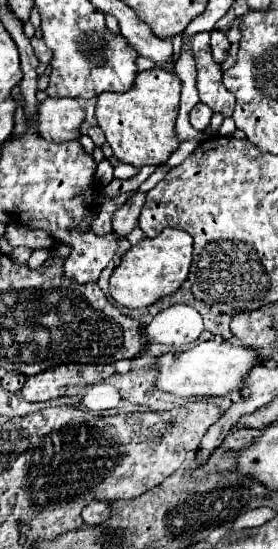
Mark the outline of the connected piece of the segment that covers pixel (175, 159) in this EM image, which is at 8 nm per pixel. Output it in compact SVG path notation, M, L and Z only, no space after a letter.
M186 140L180 143L178 149L171 154L165 163L169 169L178 166L183 162L199 145L200 140Z

